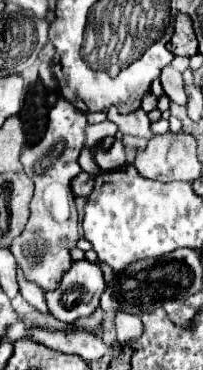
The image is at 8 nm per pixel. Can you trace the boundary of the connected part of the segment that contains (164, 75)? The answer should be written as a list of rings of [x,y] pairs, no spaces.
[[[165,66],[165,70],[161,70],[161,86],[165,90],[165,96],[169,96],[171,102],[177,104],[187,104],[187,94],[183,88],[183,78],[181,72],[177,72],[173,66]]]

